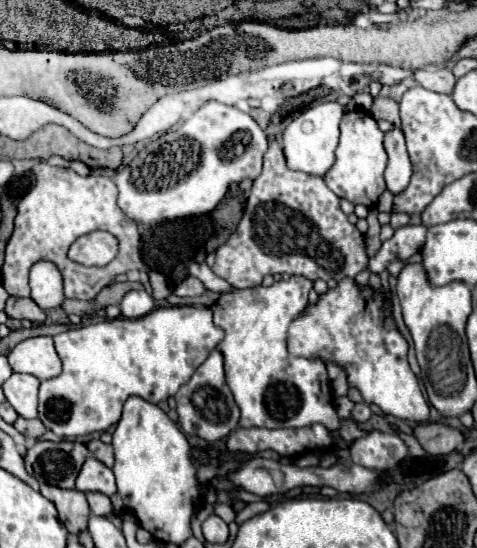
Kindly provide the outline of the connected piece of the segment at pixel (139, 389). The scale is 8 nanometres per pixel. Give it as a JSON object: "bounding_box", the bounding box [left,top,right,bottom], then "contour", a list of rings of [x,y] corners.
{"bounding_box":[38,306,224,438],"contour":[[[164,306],[136,320],[116,318],[60,332],[54,336],[54,344],[64,370],[60,376],[42,382],[38,396],[38,418],[60,438],[104,432],[110,426],[118,424],[122,406],[128,396],[140,396],[154,404],[174,396],[222,338],[224,330],[214,326],[210,308],[198,306]]]}

